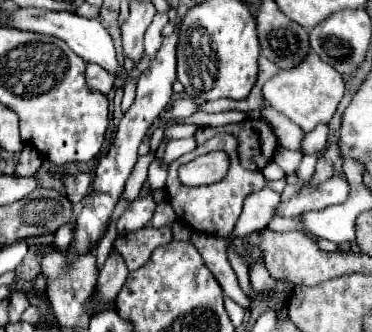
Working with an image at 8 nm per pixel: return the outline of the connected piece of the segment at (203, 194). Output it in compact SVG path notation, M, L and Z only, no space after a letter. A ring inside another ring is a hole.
M216 134L214 138L210 138L208 142L200 144L194 152L174 160L168 168L168 180L166 180L166 190L168 190L168 202L172 204L178 220L184 220L192 230L200 232L200 234L206 234L206 236L214 236L214 238L226 238L228 240L228 248L236 250L236 238L230 238L232 232L234 232L234 226L242 214L242 206L244 206L244 200L252 194L252 192L258 192L262 190L266 184L264 176L260 172L248 172L240 160L238 160L238 140L232 136L232 134ZM212 150L224 150L230 154L230 172L224 180L216 182L216 184L210 184L206 188L202 186L182 186L182 182L178 182L178 166L182 164L182 160L186 158L192 160L200 154L206 154L206 152L212 152Z

